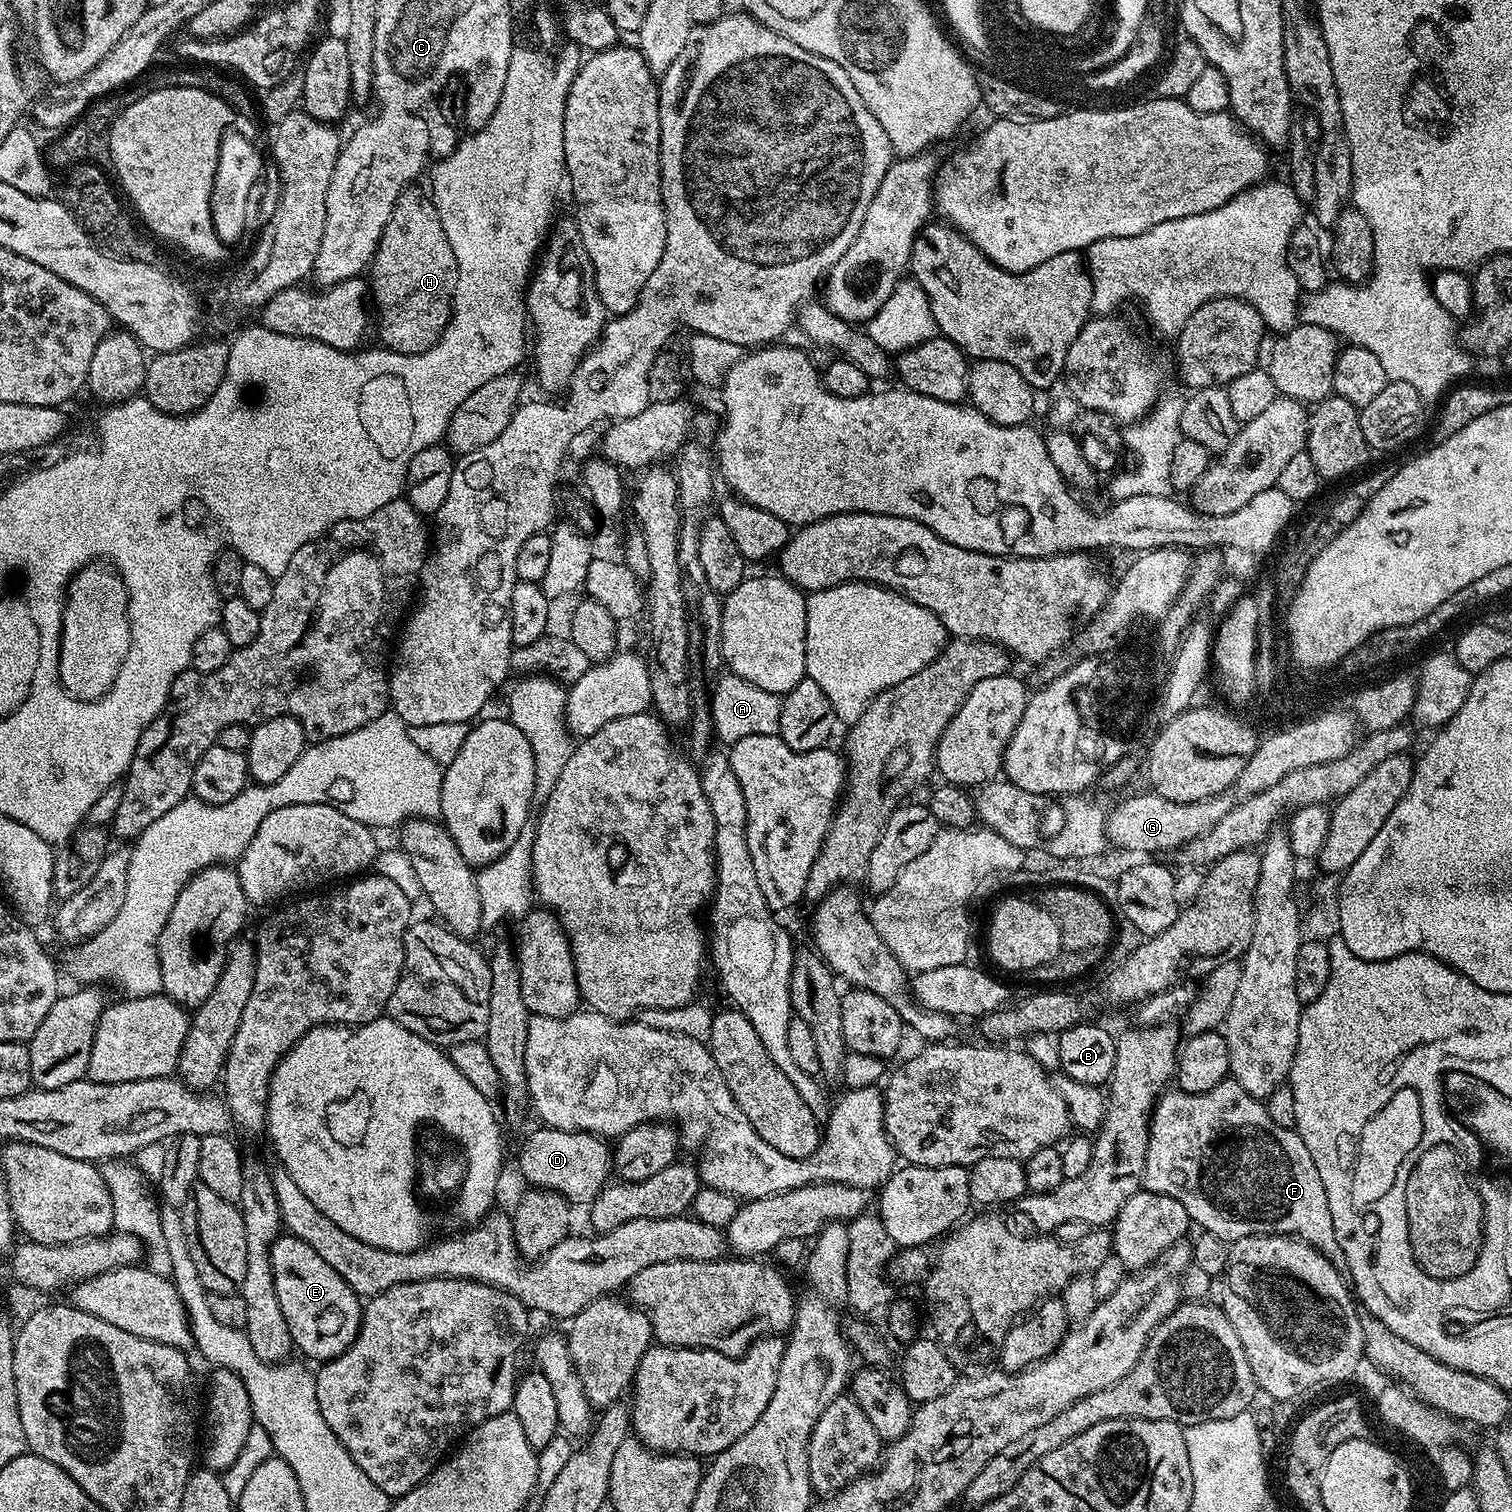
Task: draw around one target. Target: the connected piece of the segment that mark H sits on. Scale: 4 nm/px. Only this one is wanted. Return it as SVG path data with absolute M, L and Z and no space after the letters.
M420 186L405 188L398 198L390 214L390 222L386 222L382 230L370 265L370 292L375 307L376 304L380 307L379 343L389 352L398 354L422 354L438 342L444 327L448 325L448 319L452 317L452 303L458 286L458 258L454 258L446 230L442 230L442 218L436 209L436 202L425 189L423 192L416 187Z

